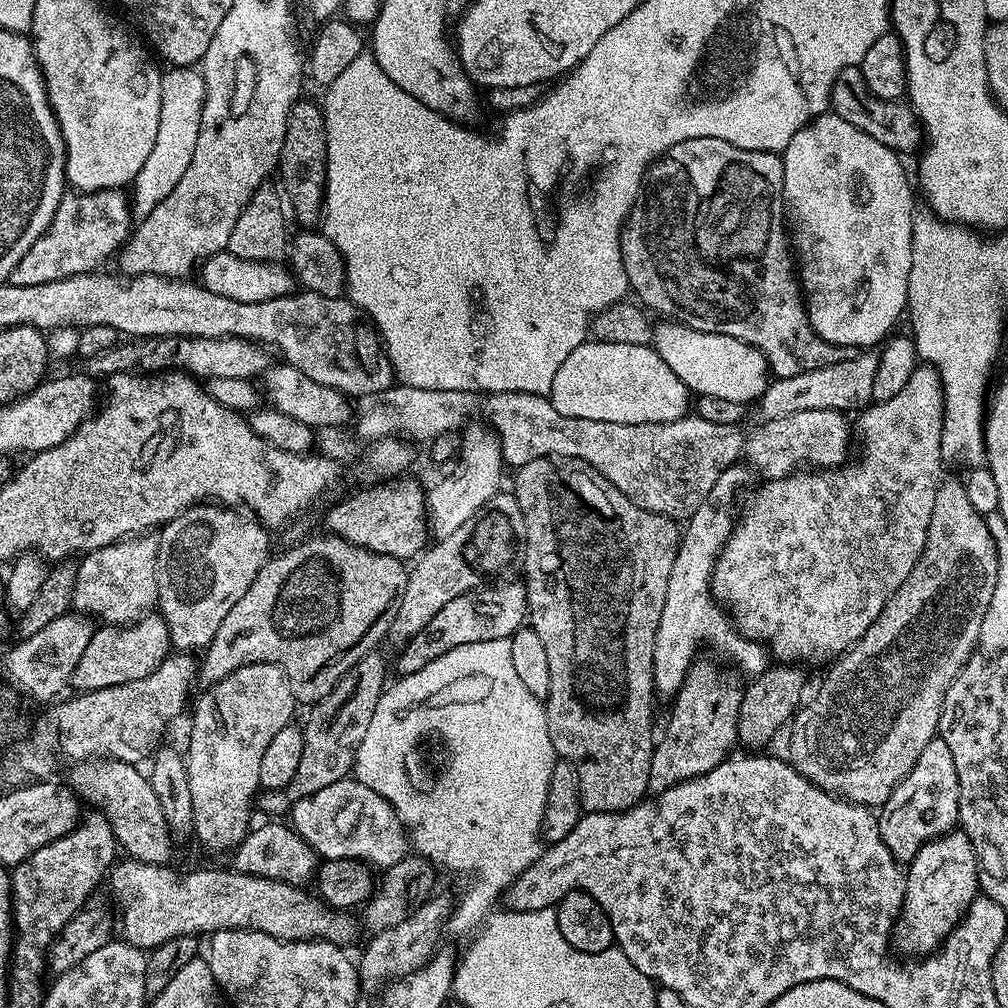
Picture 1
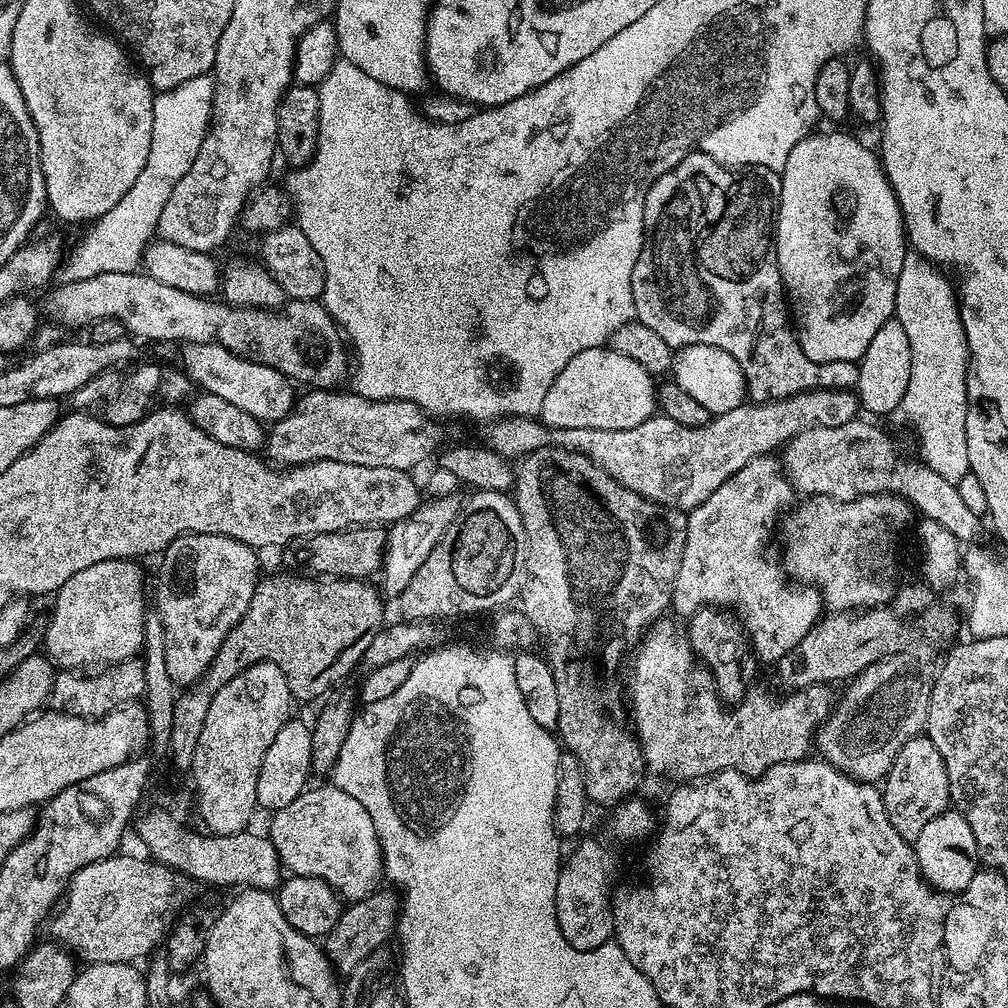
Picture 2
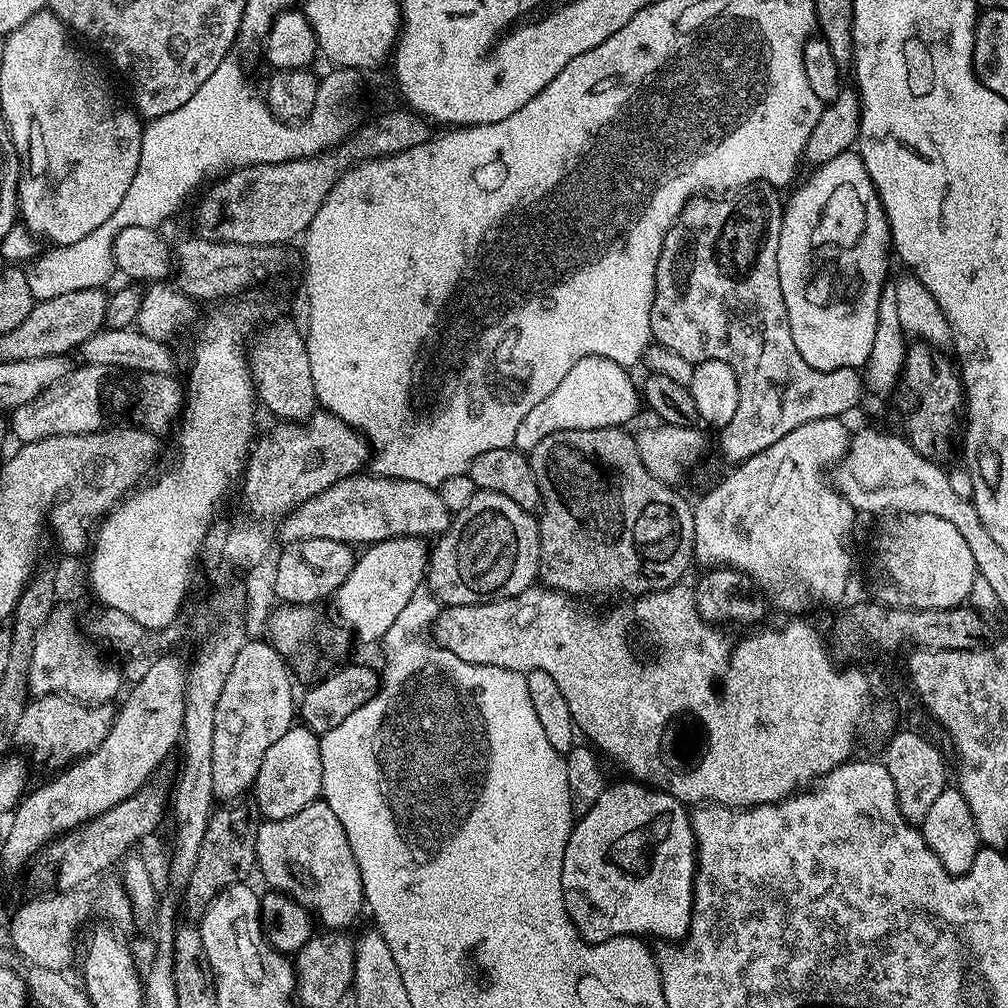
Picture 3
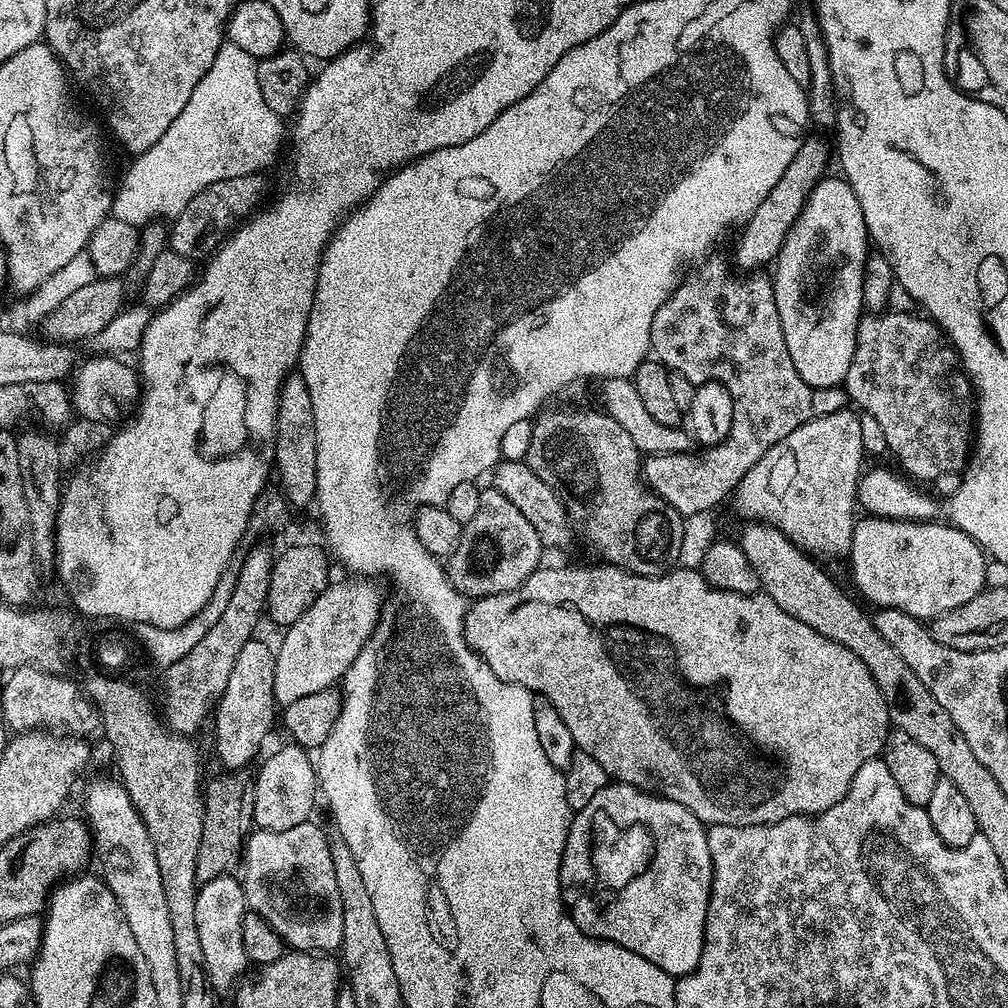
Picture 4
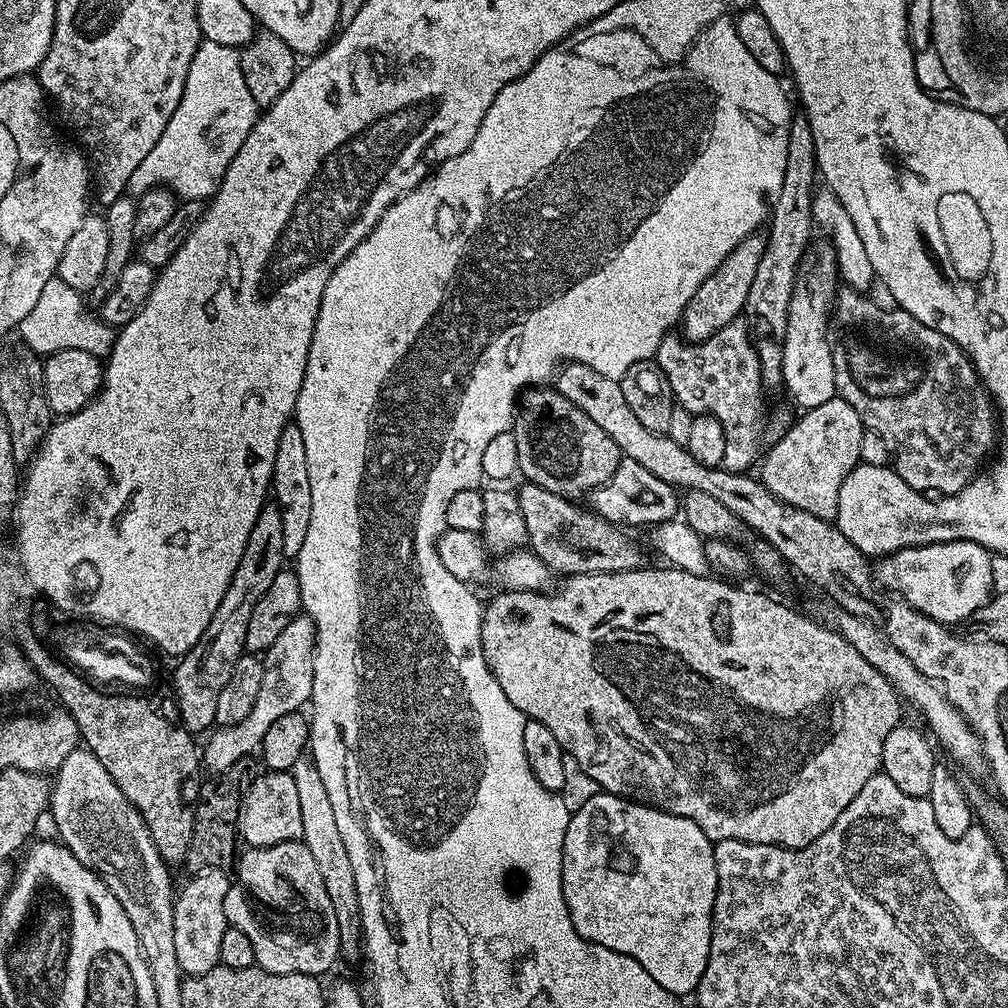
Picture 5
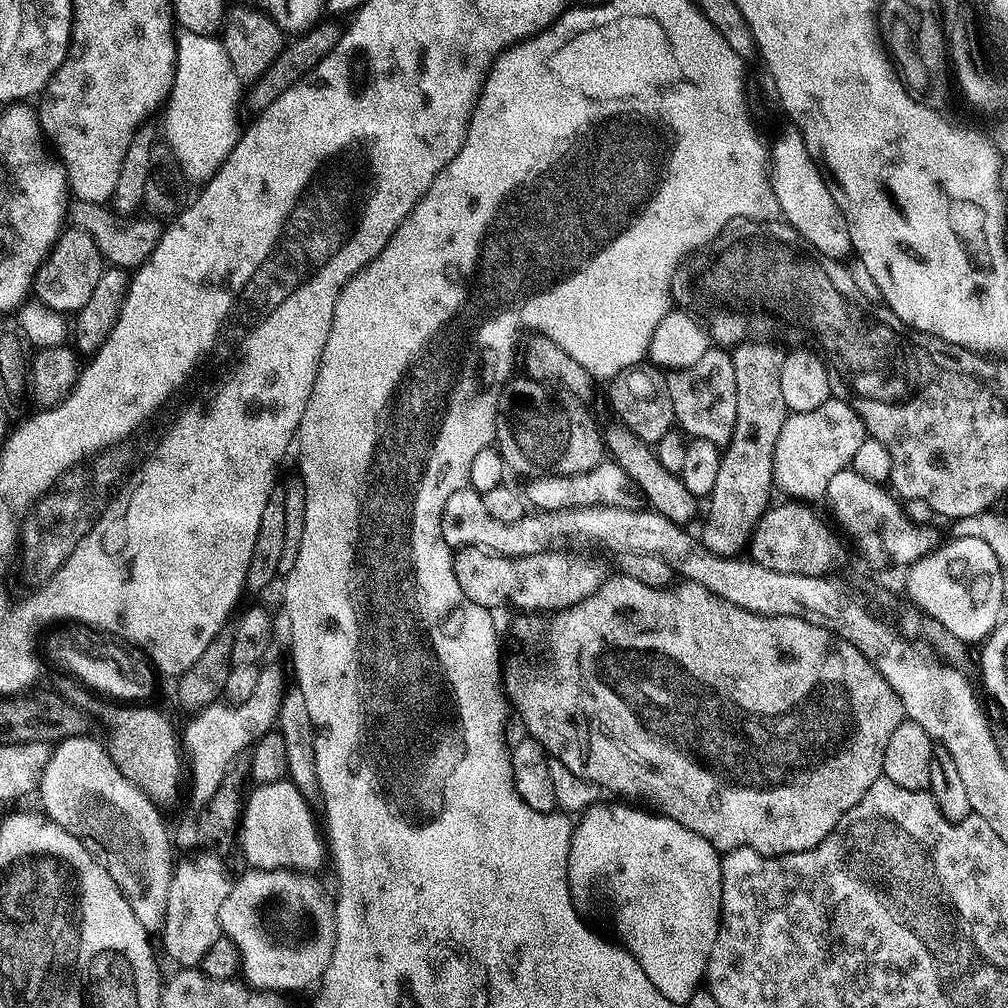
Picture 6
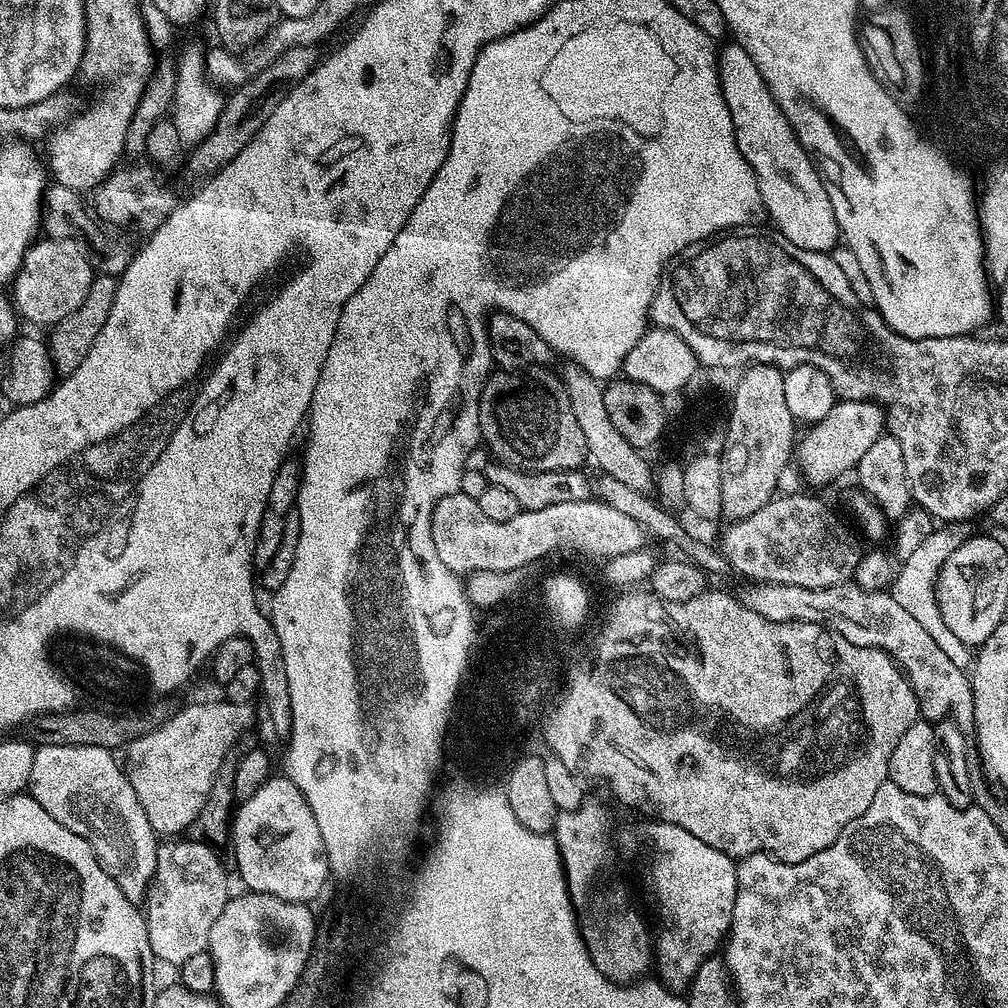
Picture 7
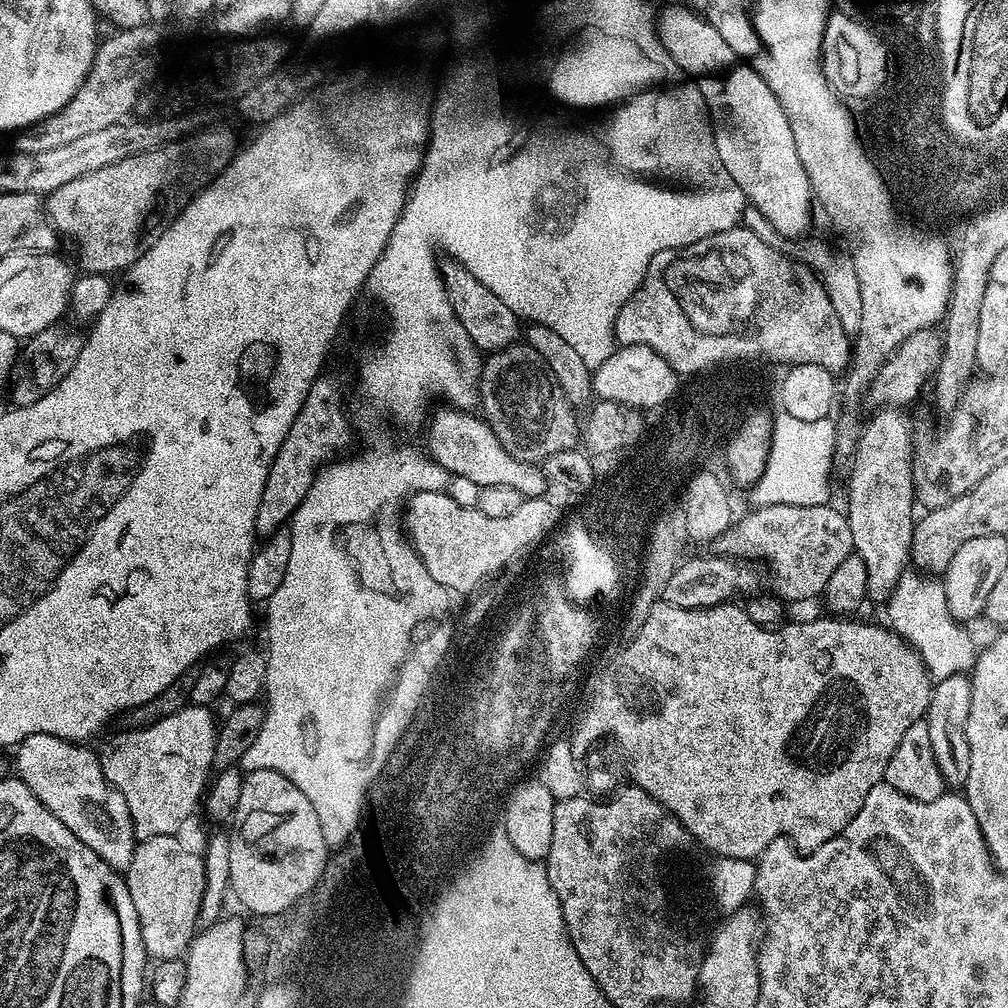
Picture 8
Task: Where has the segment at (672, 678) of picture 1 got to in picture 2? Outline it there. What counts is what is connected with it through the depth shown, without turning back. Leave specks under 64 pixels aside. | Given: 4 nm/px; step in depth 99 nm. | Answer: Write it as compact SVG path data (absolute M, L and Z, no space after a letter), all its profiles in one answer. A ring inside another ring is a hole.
M775 455L759 456L746 462L746 466L742 466L738 474L726 478L706 502L687 513L686 550L682 550L682 562L678 562L678 574L672 583L670 608L673 613L677 612L677 617L693 616L698 609L709 606L738 614L748 634L748 643L761 665L775 665L776 661L790 654L822 616L820 589L793 582L783 567L768 557L768 539L772 536L772 527L778 524L776 512L783 513L793 503L792 496L792 481L784 475L781 461Z

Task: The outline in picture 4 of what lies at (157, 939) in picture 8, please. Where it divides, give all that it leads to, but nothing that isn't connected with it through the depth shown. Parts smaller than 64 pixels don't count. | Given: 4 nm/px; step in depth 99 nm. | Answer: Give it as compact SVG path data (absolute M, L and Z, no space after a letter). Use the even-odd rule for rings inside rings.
M235 875L205 880L196 889L195 921L199 941L202 944L204 972L213 989L228 988L233 983L232 988L244 976L242 975L244 967L249 967L250 961L246 950L243 948L242 936L245 911L244 890L241 881Z

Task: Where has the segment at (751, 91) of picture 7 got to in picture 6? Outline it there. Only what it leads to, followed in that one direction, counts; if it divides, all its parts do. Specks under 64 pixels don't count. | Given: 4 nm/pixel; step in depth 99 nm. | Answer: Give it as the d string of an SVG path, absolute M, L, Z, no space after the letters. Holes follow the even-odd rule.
M785 128L780 141L776 145L773 143L770 148L770 175L779 215L784 215L789 226L810 247L817 248L825 261L844 262L847 256L853 255L850 226L846 226L846 218L842 210L838 210L838 202L834 202L830 194L828 182L819 163L806 150L802 134L797 128Z

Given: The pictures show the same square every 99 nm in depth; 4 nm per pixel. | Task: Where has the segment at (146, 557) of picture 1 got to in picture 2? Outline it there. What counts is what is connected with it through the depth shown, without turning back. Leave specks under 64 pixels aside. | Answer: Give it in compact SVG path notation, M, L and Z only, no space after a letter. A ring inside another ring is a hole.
M135 559L130 560L107 560L98 562L98 566L89 566L86 570L78 570L74 578L70 578L60 587L59 592L55 593L54 600L56 605L52 608L52 617L48 620L48 626L43 629L42 648L53 665L60 670L84 670L87 664L100 664L96 666L107 666L109 664L120 664L124 660L130 660L141 655L144 647L144 622L146 613L144 613L144 572L139 568Z

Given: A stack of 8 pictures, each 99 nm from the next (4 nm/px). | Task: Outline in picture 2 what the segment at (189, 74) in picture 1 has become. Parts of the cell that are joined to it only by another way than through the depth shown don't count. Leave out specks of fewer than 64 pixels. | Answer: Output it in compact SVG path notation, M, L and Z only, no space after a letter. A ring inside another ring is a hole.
M211 75L190 78L190 82L182 82L182 86L172 88L168 92L159 93L154 99L154 130L150 134L150 154L146 157L146 166L142 166L134 186L126 190L122 202L114 206L105 216L100 217L91 225L92 228L85 234L84 240L80 240L72 248L72 253L67 253L66 259L58 269L58 276L65 284L78 282L86 278L94 278L98 274L126 274L137 271L141 267L143 254L149 242L153 239L158 218L162 218L162 206L170 199L170 193L174 186L190 170L194 158L204 141L204 133L210 127L212 119L212 94L214 81Z

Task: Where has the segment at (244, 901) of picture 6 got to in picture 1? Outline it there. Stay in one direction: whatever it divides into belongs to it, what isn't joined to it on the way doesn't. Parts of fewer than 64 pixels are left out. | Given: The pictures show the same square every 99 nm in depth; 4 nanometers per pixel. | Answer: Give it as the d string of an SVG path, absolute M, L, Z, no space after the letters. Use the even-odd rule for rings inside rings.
M345 778L334 782L334 786L326 786L326 790L318 790L313 796L297 800L290 809L290 827L301 836L317 857L327 860L352 859L361 861L373 869L385 870L400 859L409 855L410 841L406 829L396 817L396 811L374 790L362 786L355 778Z

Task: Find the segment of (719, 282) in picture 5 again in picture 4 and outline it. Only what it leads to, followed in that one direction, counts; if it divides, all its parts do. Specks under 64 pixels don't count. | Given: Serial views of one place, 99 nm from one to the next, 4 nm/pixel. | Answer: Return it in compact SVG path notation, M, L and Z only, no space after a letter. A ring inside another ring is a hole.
M810 136L801 139L798 154L794 154L794 162L786 166L786 174L782 174L782 178L774 182L770 194L766 194L758 210L754 210L754 214L748 217L743 225L744 233L736 240L736 264L740 267L737 269L752 274L763 269L760 268L763 264L771 265L775 261L782 250L782 242L786 242L786 234L794 226L798 214L808 200L808 195L814 190L818 181L825 179L829 171L827 170L828 156L830 160L829 141L827 144L820 136Z

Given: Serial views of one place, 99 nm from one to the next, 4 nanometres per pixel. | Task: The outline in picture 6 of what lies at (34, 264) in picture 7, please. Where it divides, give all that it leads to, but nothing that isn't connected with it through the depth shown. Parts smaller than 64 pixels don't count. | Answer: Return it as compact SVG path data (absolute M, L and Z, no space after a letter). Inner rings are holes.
M65 227L52 247L52 253L45 258L36 272L35 299L58 313L75 314L82 306L86 306L86 301L90 299L94 285L98 283L105 267L106 261L94 238L84 228Z

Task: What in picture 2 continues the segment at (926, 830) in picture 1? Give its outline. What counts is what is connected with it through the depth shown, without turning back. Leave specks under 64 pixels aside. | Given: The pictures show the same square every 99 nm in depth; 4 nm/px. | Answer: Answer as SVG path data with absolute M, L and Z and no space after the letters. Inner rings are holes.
M926 734L910 738L902 750L898 750L888 775L882 781L882 795L890 826L894 826L894 830L898 830L898 834L902 834L902 838L909 842L915 841L916 836L922 834L926 822L949 811L952 795L946 762L942 762L938 746L934 746Z

